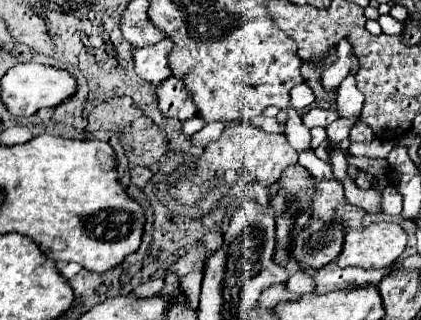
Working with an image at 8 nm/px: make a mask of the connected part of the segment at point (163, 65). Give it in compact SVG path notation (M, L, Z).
M163 39L155 45L135 49L133 51L135 73L139 77L151 81L153 85L159 85L161 81L165 81L171 75L171 67L169 67L169 61L167 61L167 53L171 53L171 49L173 49L171 39Z

